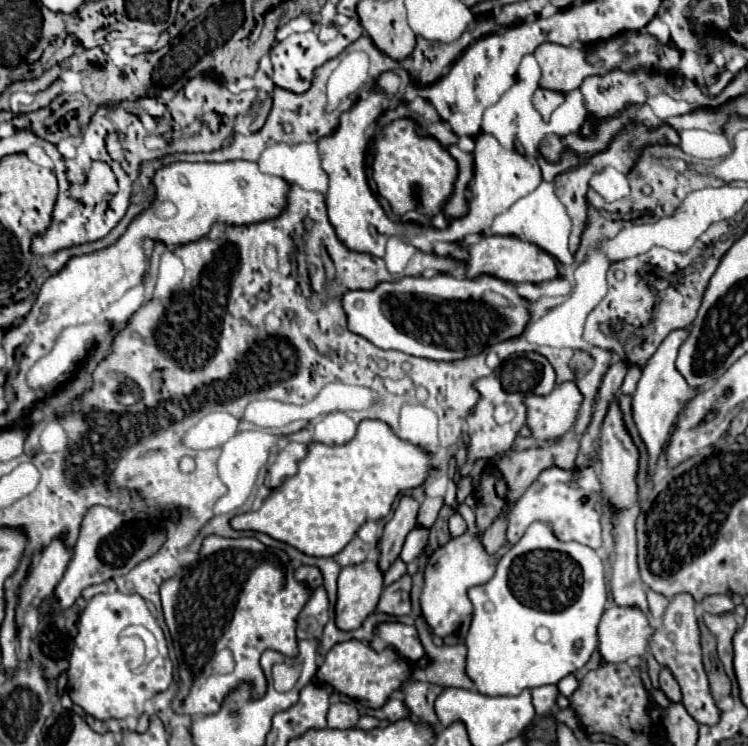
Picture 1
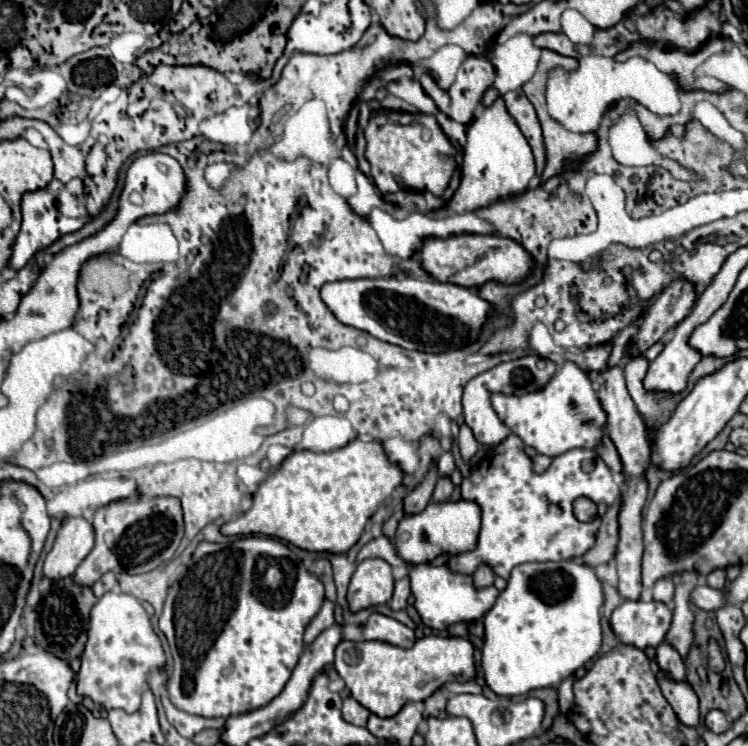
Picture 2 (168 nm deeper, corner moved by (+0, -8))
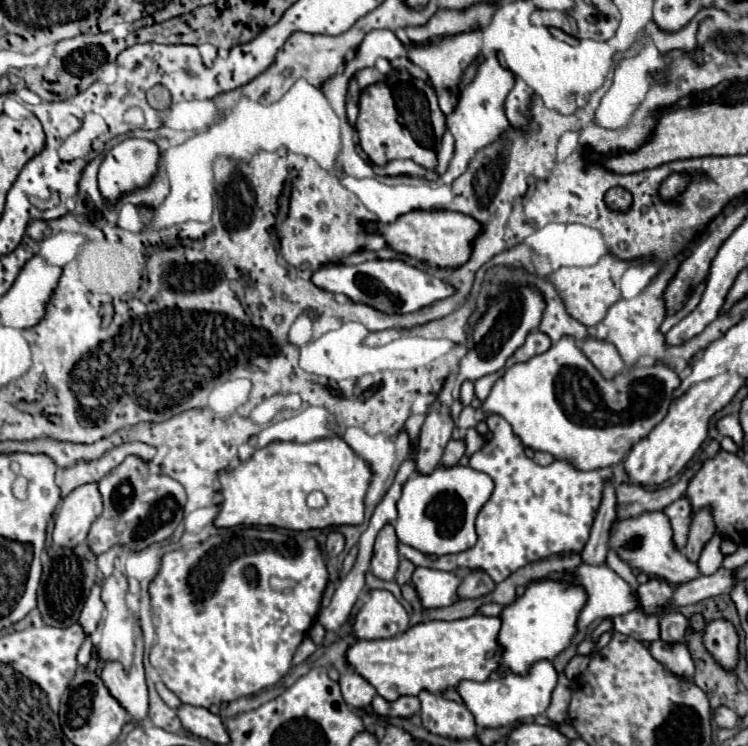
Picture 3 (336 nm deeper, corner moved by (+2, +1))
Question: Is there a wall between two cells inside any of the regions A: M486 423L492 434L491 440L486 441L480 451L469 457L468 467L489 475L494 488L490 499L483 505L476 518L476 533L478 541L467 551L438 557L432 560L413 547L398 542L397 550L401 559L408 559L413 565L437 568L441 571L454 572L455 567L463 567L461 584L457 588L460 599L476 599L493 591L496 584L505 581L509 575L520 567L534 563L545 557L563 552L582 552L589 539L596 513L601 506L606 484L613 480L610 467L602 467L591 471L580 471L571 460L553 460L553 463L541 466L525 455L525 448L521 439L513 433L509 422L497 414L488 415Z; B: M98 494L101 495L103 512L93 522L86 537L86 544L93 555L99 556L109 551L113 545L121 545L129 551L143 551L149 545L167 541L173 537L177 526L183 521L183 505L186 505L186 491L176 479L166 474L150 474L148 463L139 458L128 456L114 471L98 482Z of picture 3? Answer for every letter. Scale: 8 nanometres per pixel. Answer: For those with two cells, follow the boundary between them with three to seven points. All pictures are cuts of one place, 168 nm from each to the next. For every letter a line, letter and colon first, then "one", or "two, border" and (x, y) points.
A: two, border (464, 572), (467, 569), (481, 569), (495, 584)
B: one

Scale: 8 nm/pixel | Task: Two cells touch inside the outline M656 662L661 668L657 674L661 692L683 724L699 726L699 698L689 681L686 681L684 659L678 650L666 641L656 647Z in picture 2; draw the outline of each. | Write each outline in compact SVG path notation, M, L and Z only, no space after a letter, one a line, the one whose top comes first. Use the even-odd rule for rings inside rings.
M666 641L659 644L659 647L656 647L656 649L656 662L659 664L659 667L664 672L667 672L672 680L683 681L683 679L686 679L684 659L680 656L678 650Z
M660 669L657 674L658 684L661 692L675 714L683 724L692 728L699 726L699 698L689 681L675 681L668 676L667 672Z

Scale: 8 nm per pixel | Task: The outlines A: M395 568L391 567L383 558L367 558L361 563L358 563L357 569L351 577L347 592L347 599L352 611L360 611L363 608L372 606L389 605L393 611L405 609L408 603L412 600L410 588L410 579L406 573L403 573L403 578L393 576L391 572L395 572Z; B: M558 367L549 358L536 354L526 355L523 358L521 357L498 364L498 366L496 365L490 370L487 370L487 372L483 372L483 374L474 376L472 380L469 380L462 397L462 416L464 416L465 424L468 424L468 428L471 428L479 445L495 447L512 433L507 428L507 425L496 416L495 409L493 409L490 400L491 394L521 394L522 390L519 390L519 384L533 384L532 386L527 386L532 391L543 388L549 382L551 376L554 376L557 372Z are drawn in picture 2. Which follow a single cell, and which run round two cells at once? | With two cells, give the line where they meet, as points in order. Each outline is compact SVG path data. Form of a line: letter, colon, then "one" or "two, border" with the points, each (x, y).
A: two, border (396, 578), (393, 582), (393, 591), (388, 603)
B: one

